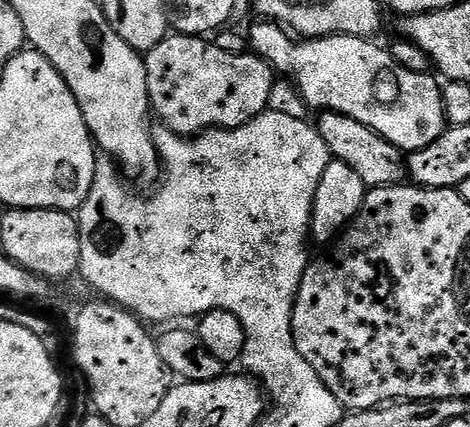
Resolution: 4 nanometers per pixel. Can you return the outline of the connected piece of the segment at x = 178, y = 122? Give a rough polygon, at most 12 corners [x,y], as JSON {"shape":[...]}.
{"shape":[[170,33],[146,52],[155,118],[185,137],[246,125],[272,95],[255,53]]}

